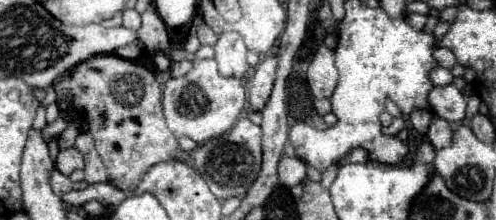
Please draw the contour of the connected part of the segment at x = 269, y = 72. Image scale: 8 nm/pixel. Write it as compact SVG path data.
M267 55L259 65L249 85L249 103L251 109L261 111L265 107L265 101L269 99L269 93L275 83L275 69L277 69L277 57Z

